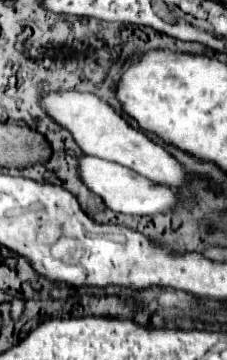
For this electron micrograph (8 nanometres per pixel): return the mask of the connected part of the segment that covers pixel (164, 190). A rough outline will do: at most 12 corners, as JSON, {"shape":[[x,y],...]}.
{"shape":[[96,156],[80,178],[114,212],[164,214],[178,194]]}

